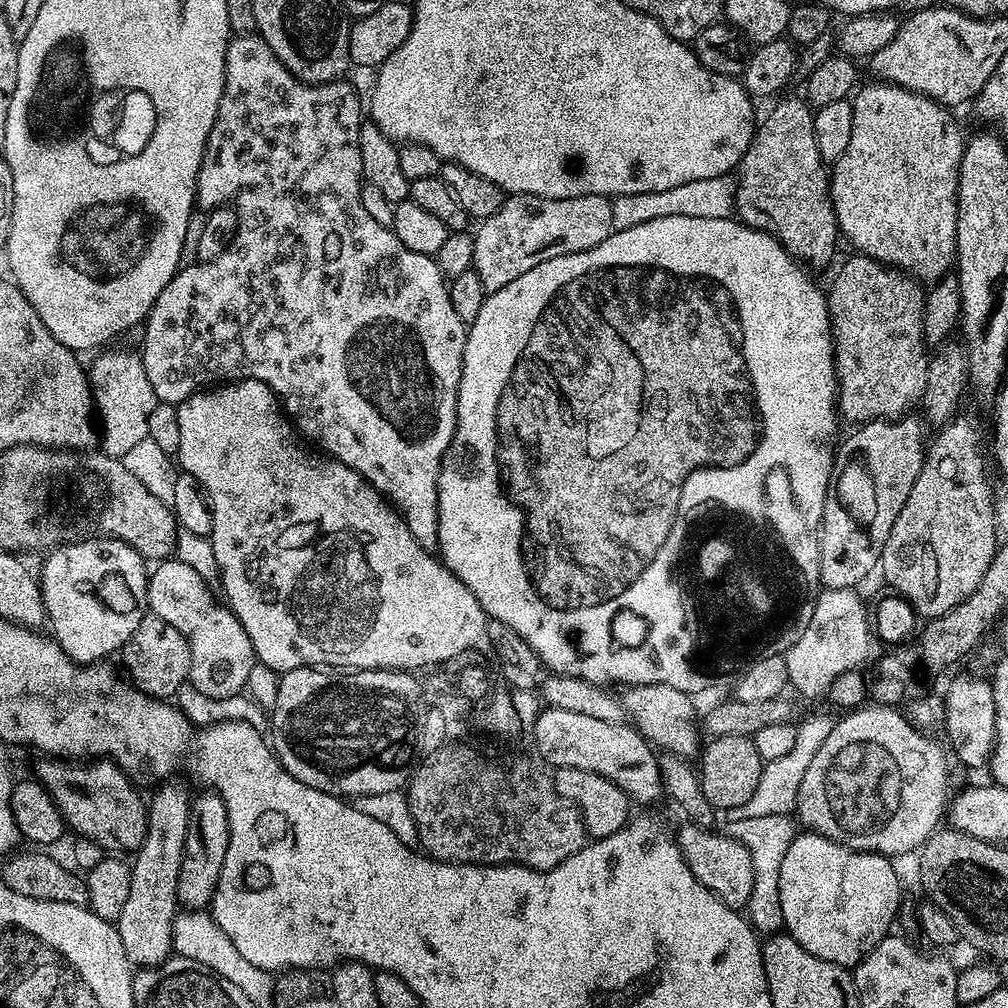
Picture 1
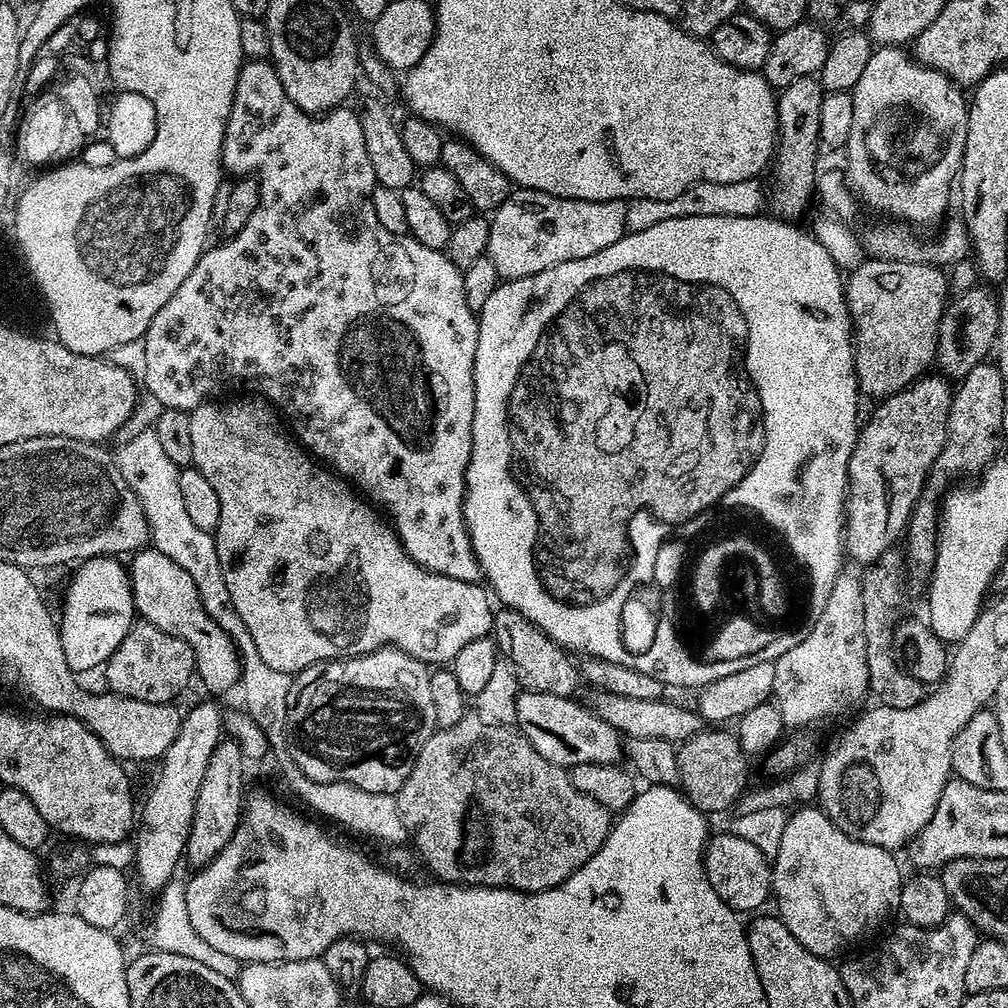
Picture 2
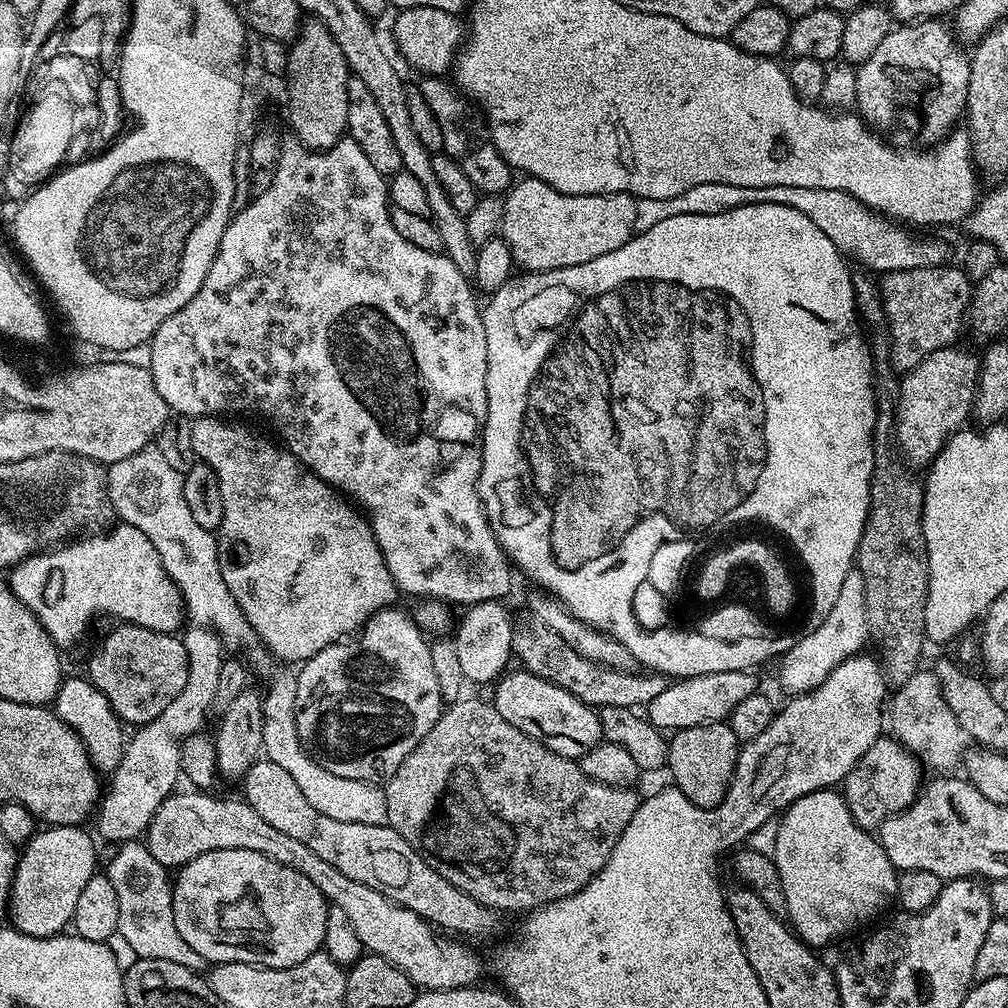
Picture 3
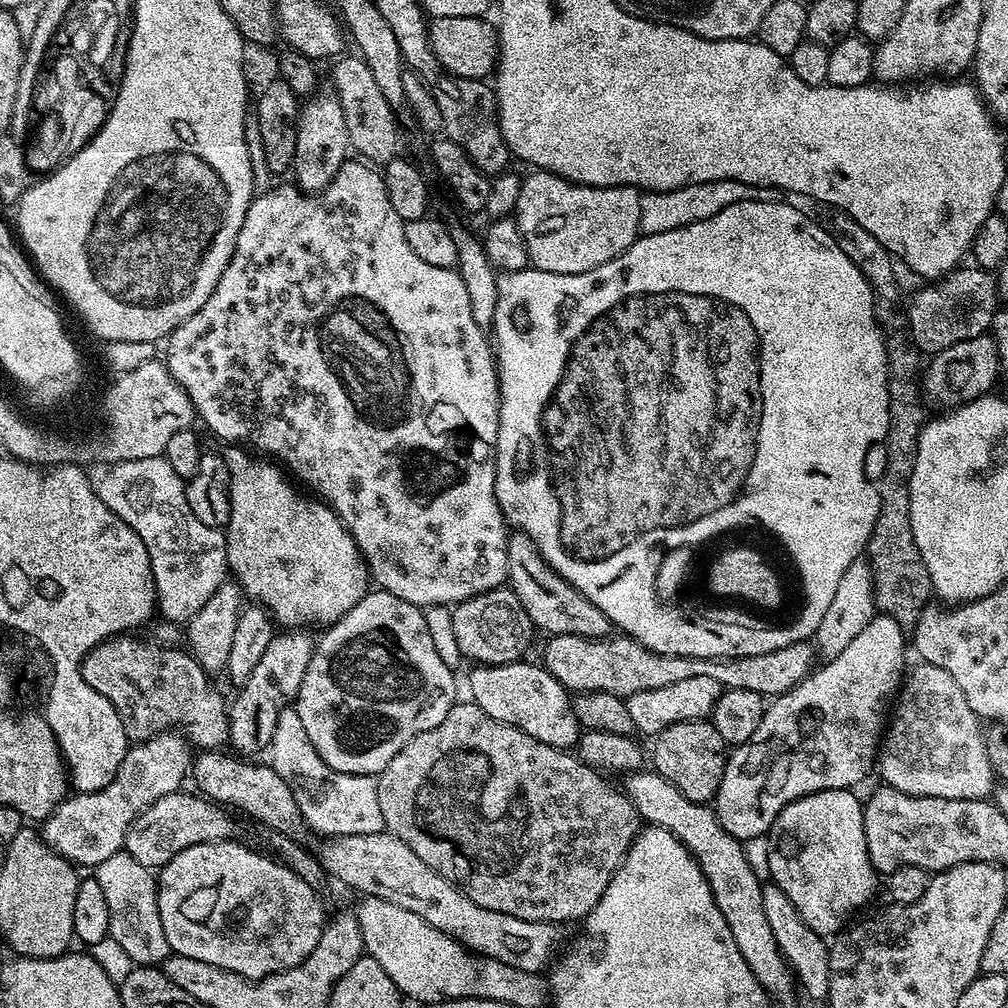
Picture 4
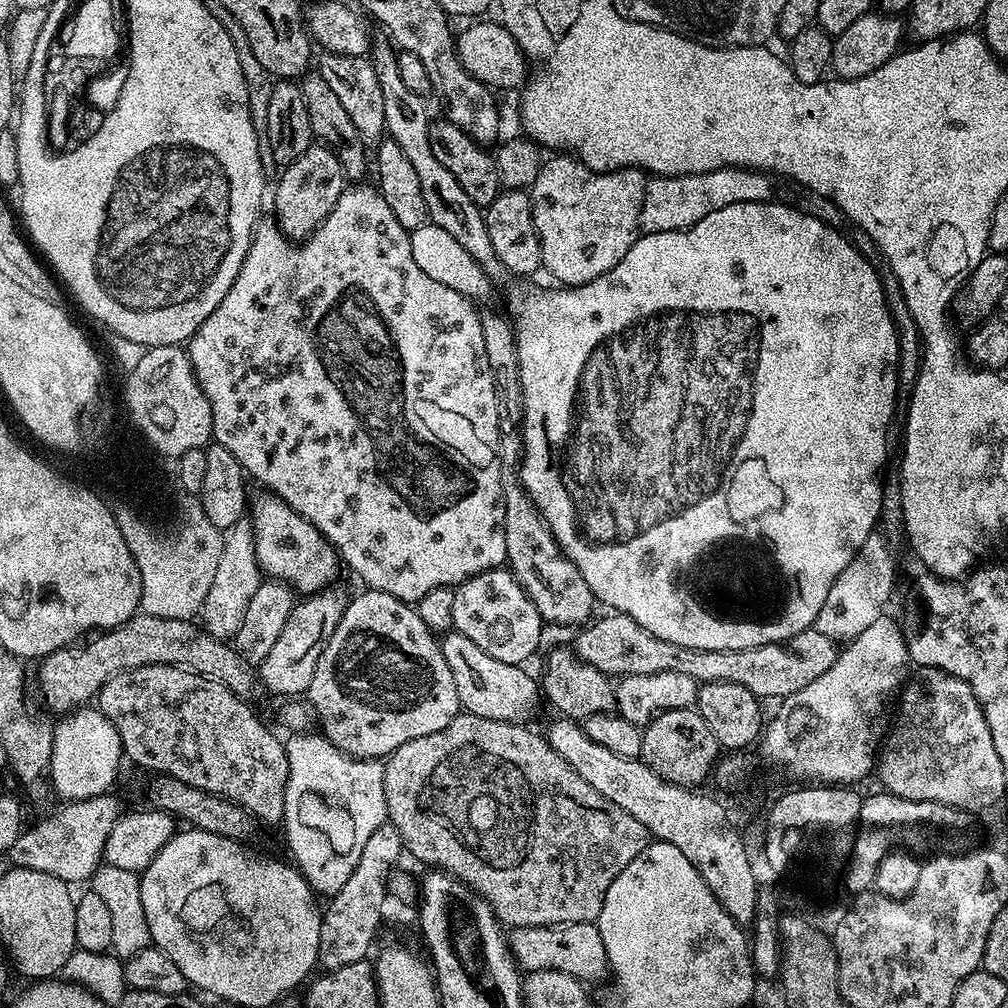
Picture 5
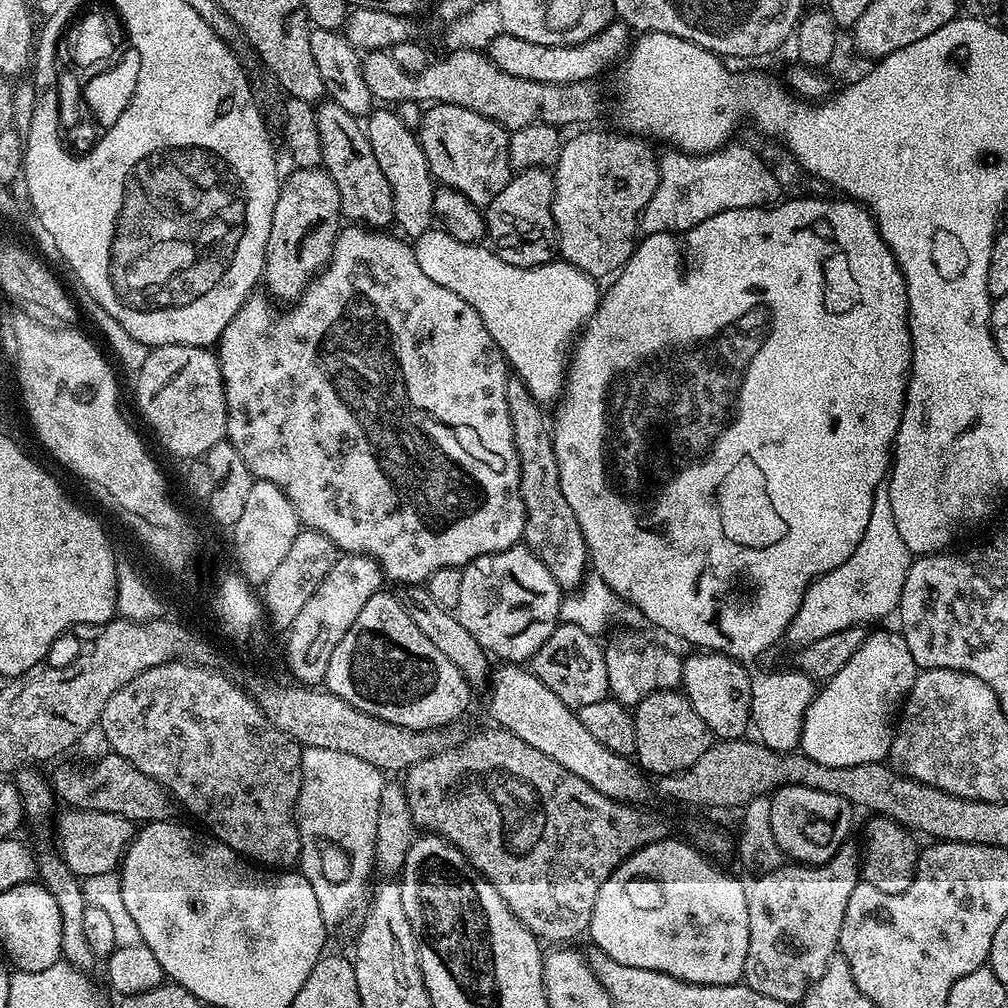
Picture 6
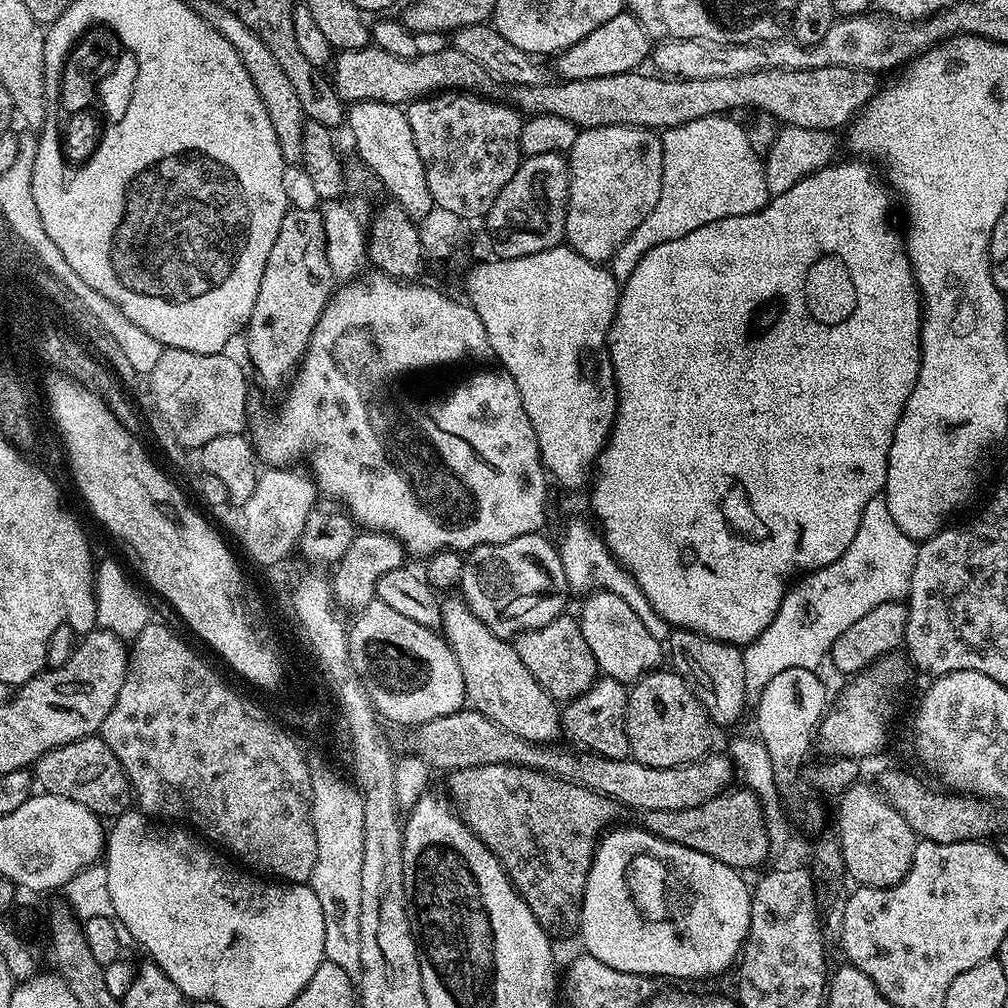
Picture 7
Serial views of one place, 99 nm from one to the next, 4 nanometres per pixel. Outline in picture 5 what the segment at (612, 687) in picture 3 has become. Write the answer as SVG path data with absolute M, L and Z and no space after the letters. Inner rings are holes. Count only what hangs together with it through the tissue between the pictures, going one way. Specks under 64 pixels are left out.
M621 612L604 615L608 616L601 620L593 619L577 631L580 633L576 636L574 651L577 659L584 660L609 678L677 672L694 678L700 684L708 684L712 680L734 682L738 686L746 686L746 690L757 698L783 698L802 690L802 686L810 686L814 678L826 674L826 670L834 666L838 655L837 641L822 634L815 626L777 644L754 646L750 650L694 650L690 646L678 646L675 642L654 638L642 630L638 622Z

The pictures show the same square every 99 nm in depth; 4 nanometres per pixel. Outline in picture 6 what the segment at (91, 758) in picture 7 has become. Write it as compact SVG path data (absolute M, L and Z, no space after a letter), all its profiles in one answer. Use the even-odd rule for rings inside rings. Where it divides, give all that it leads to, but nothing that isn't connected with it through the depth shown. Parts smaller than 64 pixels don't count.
M109 751L108 756L100 756L93 764L79 768L76 764L64 764L56 773L51 773L50 783L53 792L65 805L86 812L118 814L133 822L149 820L170 820L178 812L178 805L172 793L166 791L154 778L142 774L138 766L126 762L117 752Z

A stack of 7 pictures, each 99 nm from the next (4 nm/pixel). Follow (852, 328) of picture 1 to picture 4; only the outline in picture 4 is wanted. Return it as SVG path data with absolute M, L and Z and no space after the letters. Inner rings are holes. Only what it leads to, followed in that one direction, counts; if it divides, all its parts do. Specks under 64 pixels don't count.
M957 266L939 280L925 283L925 288L914 293L909 304L907 301L908 330L921 353L941 352L946 350L946 346L954 346L954 342L978 338L991 329L998 307L996 277L986 268L964 267Z

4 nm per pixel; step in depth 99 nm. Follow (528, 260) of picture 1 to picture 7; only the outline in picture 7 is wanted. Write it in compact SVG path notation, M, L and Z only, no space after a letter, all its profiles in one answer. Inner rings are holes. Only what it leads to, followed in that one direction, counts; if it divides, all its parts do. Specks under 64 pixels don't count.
M602 125L597 128L585 128L577 131L574 138L574 146L566 153L568 158L568 173L570 174L570 194L568 195L568 209L566 210L566 230L564 231L564 239L567 247L573 248L578 254L582 254L582 258L593 262L608 262L618 250L618 246L622 246L622 242L626 242L626 238L630 238L630 234L634 234L634 230L638 226L638 222L642 222L642 218L646 218L646 214L650 214L650 210L654 210L654 205L658 203L658 194L662 190L662 139L653 129L642 128L638 125Z

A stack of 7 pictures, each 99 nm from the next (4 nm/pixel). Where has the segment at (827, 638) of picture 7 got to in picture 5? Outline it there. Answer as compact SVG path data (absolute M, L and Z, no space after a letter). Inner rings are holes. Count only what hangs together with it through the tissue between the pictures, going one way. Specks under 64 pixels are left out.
M874 531L866 542L854 554L850 566L838 574L834 586L830 586L830 594L826 594L826 602L822 602L822 610L818 610L815 627L831 640L847 642L853 640L866 626L878 622L878 618L885 615L884 607L896 588L896 556L892 553L893 545L887 535Z

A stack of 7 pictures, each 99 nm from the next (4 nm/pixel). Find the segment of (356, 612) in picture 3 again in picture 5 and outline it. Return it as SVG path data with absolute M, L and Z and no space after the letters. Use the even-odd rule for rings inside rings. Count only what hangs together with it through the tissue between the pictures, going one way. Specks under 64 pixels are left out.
M263 494L251 501L250 519L256 536L256 560L265 577L279 580L300 594L323 592L336 580L342 561L335 548L302 514L294 511L282 498Z

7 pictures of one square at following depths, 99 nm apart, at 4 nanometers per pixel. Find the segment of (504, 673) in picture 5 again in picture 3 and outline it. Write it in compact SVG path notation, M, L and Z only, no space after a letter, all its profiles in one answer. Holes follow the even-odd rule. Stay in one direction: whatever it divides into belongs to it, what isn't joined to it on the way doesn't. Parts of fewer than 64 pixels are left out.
M511 672L495 681L496 693L490 696L498 714L502 714L510 726L518 726L522 734L542 742L542 746L554 750L554 754L562 754L574 761L579 761L582 754L601 743L600 718L597 709L591 704L584 704L574 698L574 694L562 690L562 686L554 686L532 672Z

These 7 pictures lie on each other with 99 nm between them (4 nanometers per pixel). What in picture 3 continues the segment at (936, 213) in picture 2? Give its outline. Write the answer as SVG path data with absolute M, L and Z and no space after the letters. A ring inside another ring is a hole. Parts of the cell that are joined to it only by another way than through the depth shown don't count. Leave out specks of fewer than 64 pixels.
M937 18L935 20L917 20L915 24L900 24L893 27L890 34L886 34L886 39L874 49L874 54L870 54L870 58L866 58L864 64L856 68L856 81L858 82L858 90L856 91L855 107L858 109L858 115L861 116L869 128L875 130L880 134L888 134L884 132L896 132L890 136L891 143L896 146L912 146L917 140L917 145L920 146L935 146L957 127L956 124L961 123L962 117L965 115L968 106L968 91L970 90L970 66L968 61L970 59L967 51L960 52L962 49L961 41L957 40L955 31L951 27L944 25L943 19Z

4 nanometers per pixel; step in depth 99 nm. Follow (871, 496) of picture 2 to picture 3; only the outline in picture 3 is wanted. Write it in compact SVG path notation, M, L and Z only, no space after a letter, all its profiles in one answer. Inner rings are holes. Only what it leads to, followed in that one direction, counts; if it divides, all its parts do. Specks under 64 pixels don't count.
M960 347L934 350L930 358L922 358L918 366L903 373L900 397L896 403L894 439L903 451L904 448L908 451L906 460L913 469L923 469L931 464L948 437L961 431L973 415L972 402L976 397L980 361L977 353Z

